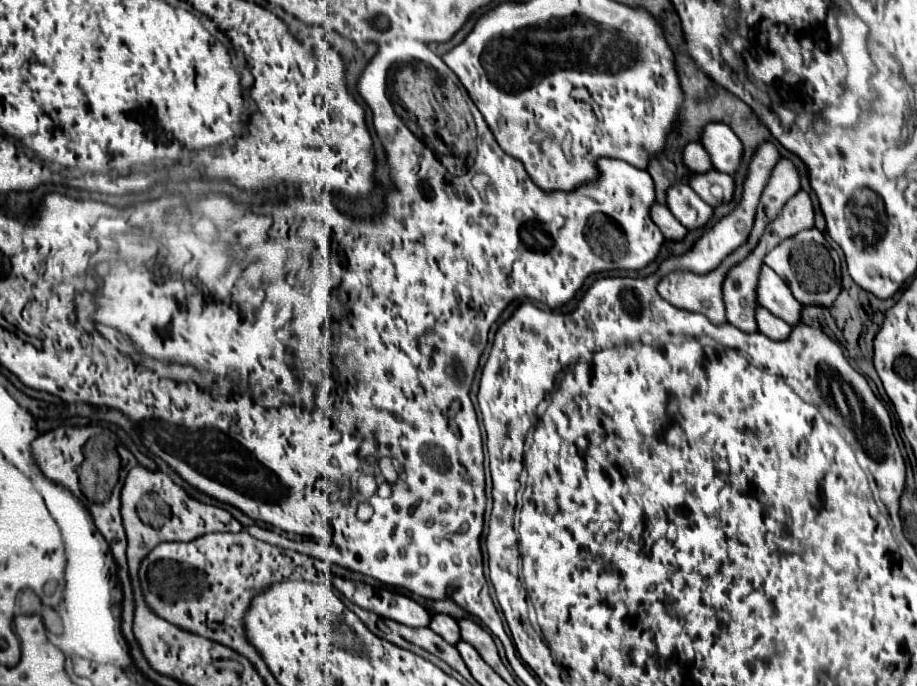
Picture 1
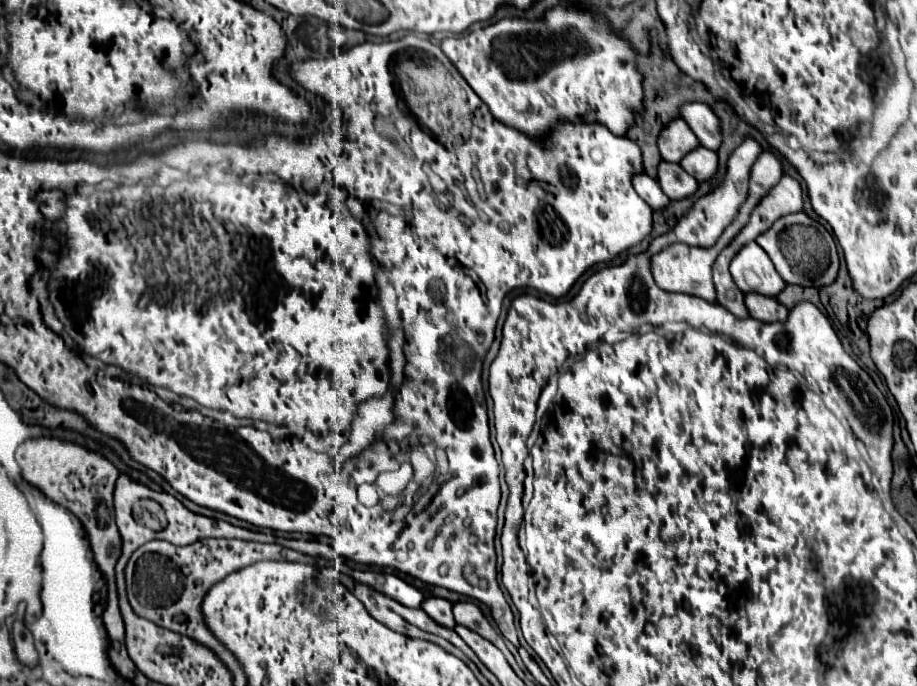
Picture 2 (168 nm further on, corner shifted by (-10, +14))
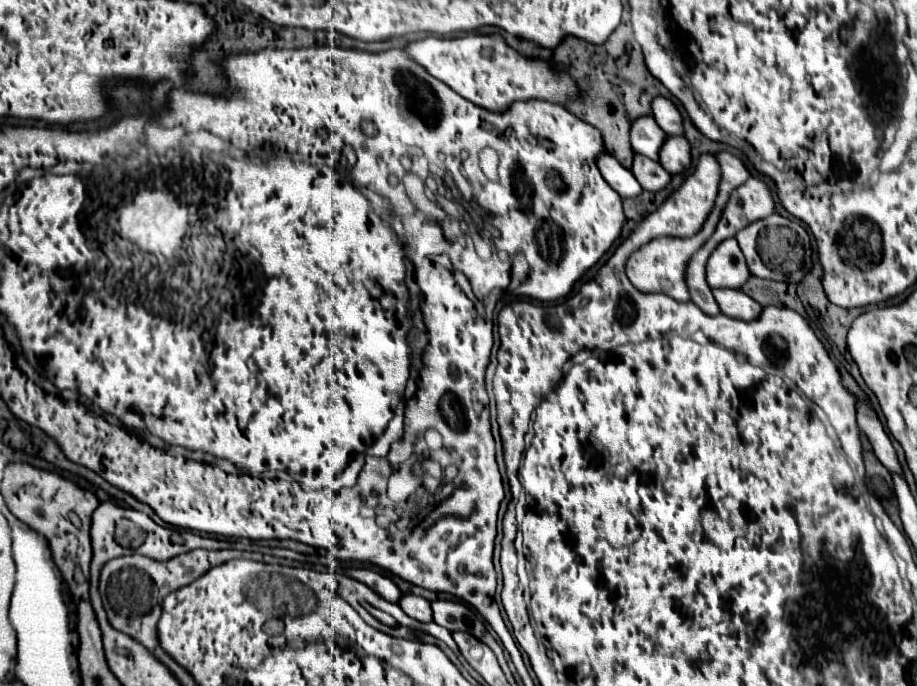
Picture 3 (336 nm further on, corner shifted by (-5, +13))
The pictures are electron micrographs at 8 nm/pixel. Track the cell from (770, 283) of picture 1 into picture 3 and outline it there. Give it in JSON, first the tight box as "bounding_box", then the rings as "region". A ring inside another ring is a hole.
{"bounding_box":[706,238,750,288],"region":[[[736,238],[724,240],[714,250],[706,274],[712,288],[742,288],[750,280],[750,268]]]}

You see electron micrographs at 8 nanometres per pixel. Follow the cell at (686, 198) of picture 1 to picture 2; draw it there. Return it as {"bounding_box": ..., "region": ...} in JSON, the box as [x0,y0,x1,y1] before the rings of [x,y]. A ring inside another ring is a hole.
{"bounding_box":[657,161,697,199],"region":[[[663,161],[663,165],[659,165],[657,183],[669,199],[683,199],[697,191],[697,181],[689,177],[689,173],[683,173],[683,169],[679,169],[679,163]]]}

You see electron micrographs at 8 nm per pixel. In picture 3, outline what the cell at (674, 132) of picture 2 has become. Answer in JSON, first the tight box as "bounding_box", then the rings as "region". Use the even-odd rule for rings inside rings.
{"bounding_box":[632,116,666,160],"region":[[[642,116],[634,120],[632,142],[634,142],[634,152],[658,160],[660,150],[666,142],[666,132],[658,126],[658,122],[654,122],[652,116]]]}

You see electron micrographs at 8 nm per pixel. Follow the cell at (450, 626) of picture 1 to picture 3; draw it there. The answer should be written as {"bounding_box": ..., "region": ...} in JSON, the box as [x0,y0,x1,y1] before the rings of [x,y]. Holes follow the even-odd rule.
{"bounding_box":[398,594,432,622],"region":[[[406,594],[406,596],[402,596],[402,602],[398,602],[398,604],[408,616],[416,618],[418,622],[432,622],[432,606],[426,598]]]}

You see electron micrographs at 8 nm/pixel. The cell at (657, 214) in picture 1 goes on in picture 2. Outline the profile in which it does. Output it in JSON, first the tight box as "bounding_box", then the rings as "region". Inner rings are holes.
{"bounding_box":[633,173,669,209],"region":[[[639,173],[633,177],[633,185],[639,193],[639,197],[643,197],[643,201],[647,201],[647,205],[651,205],[651,209],[663,209],[669,205],[667,195],[661,191],[659,183],[655,183],[655,179],[647,177],[645,173]]]}

